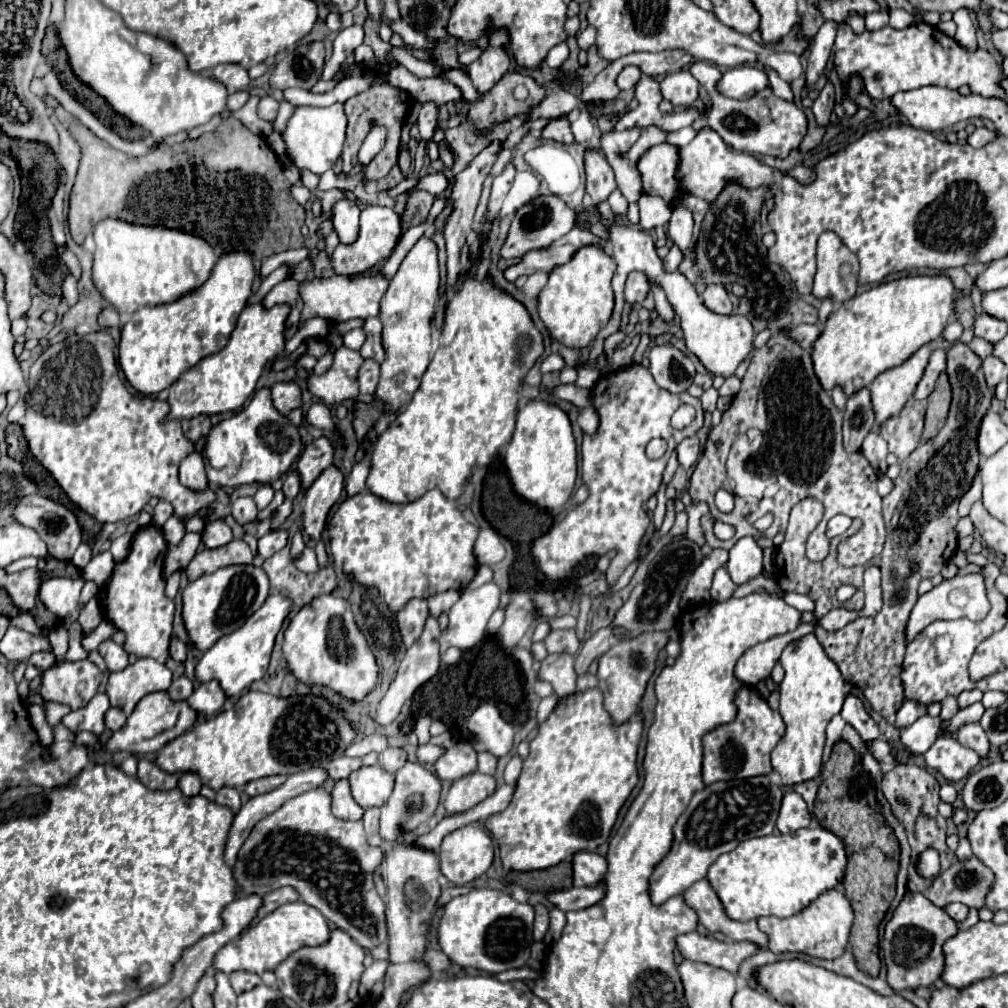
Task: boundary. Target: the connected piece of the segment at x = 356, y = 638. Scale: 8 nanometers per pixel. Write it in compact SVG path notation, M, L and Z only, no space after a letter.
M331 594L315 598L293 616L285 630L283 656L299 682L307 686L325 686L351 702L359 702L375 690L383 674L383 666L377 662L363 632L355 624L351 604Z

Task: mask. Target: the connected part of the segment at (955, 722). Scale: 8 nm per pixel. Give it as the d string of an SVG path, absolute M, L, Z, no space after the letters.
M975 702L975 704L967 706L967 708L959 710L959 712L955 714L955 718L953 718L949 724L943 724L943 726L941 726L941 734L943 734L945 728L953 734L959 726L963 726L963 724L967 724L967 722L979 722L981 716L983 716L983 712L985 712L985 708L983 708L981 702Z

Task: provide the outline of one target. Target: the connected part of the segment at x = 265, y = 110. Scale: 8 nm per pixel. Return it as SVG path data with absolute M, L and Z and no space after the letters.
M271 96L261 98L261 102L259 102L259 106L257 106L257 114L259 114L259 118L269 120L269 122L275 120L277 110L279 110L279 102L277 102L275 98L271 98Z

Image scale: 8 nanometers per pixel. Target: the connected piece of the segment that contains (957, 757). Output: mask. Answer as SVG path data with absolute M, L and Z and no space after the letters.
M941 736L927 750L925 762L927 766L941 772L947 780L957 782L969 774L973 766L979 764L979 754L973 748L959 744L953 736Z

